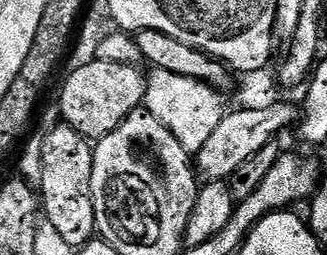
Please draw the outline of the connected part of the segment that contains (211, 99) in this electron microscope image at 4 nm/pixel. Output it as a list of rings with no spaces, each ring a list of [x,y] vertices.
[[[153,68],[148,73],[145,81],[144,111],[150,112],[185,148],[186,152],[195,154],[211,138],[215,126],[225,117],[226,105],[221,105],[222,93],[210,84],[204,84],[202,80],[195,78],[183,78],[179,74],[171,74],[162,68]]]

